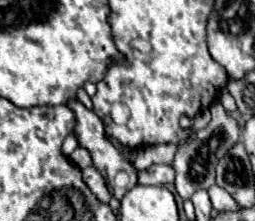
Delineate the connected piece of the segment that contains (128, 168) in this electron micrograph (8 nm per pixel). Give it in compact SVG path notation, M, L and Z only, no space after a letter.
M68 101L66 103L70 109L74 109L74 117L78 117L78 125L74 125L74 137L78 139L78 145L84 147L90 157L92 157L92 165L102 173L102 177L106 179L106 185L110 189L110 193L116 197L116 199L122 199L126 195L126 191L130 191L134 185L136 185L136 179L138 179L138 171L134 169L132 163L128 163L122 153L108 141L106 133L104 133L104 125L102 121L98 119L98 115L90 109L86 109L80 101Z

